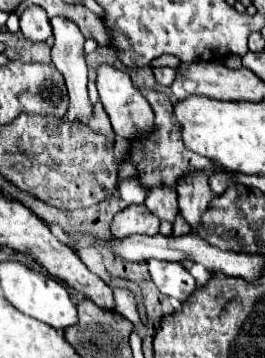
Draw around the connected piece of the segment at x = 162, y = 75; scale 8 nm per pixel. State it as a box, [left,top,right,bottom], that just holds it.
[154,67,176,85]

